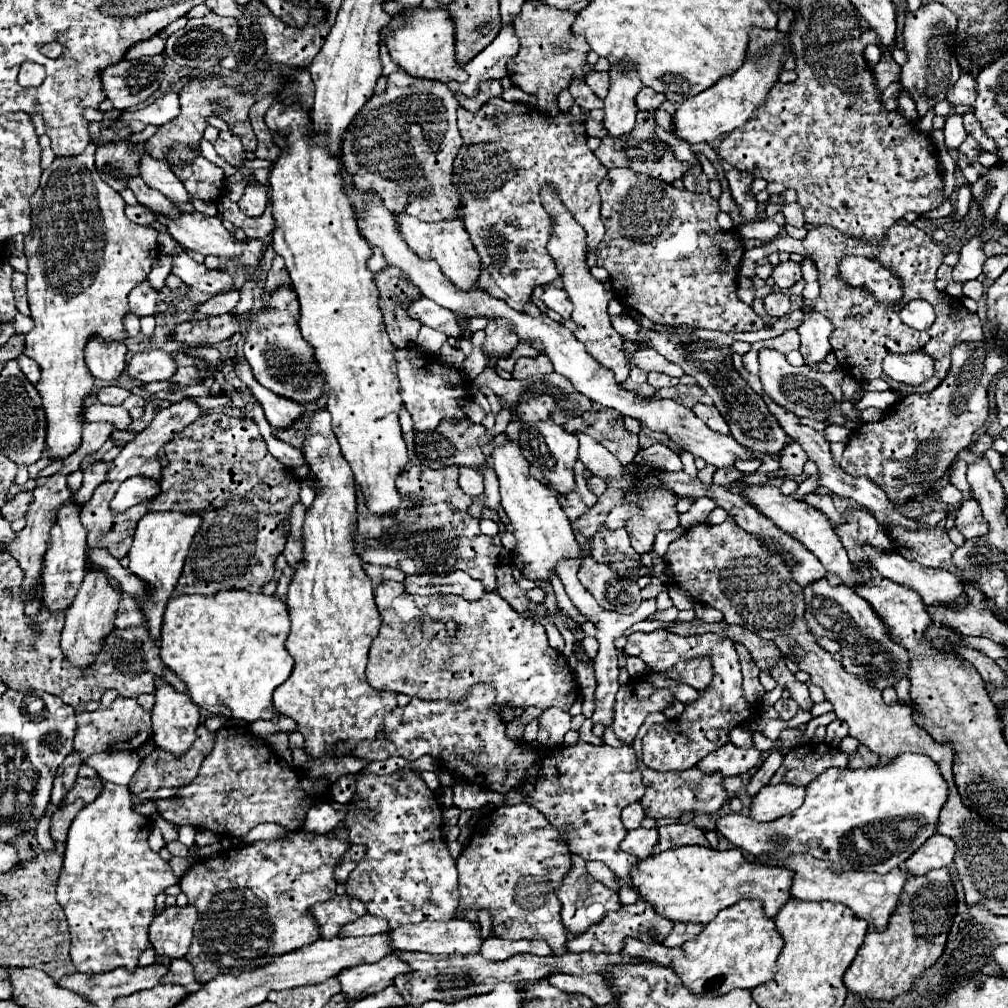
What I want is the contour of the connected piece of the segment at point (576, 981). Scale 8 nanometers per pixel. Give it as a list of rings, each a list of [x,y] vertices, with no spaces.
[[[553,973],[553,977],[547,977],[551,985],[555,985],[561,991],[567,993],[583,993],[587,995],[595,1005],[607,1005],[615,997],[609,991],[609,983],[601,979],[599,973],[583,975],[583,977],[569,977],[565,973]]]

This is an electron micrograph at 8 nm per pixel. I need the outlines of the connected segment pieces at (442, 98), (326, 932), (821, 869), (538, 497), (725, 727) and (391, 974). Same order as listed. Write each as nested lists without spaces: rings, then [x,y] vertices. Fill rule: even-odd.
[[[401,69],[391,73],[387,77],[385,93],[379,97],[371,97],[371,101],[353,119],[343,137],[343,165],[353,175],[355,187],[359,191],[373,189],[375,193],[379,193],[391,213],[405,211],[427,223],[449,217],[461,219],[461,215],[457,213],[459,195],[451,183],[453,159],[457,155],[457,149],[463,145],[463,139],[457,131],[457,107],[459,103],[455,95],[443,83],[409,77]]]
[[[343,893],[343,895],[337,895],[337,897],[325,901],[325,903],[313,905],[311,913],[319,921],[321,937],[333,939],[333,937],[337,937],[339,929],[345,923],[357,921],[359,917],[363,917],[367,913],[367,909],[365,909],[363,901],[357,901],[357,899],[349,897],[347,893]]]
[[[795,855],[787,857],[781,861],[781,867],[791,869],[793,875],[793,887],[791,895],[795,899],[807,899],[807,901],[833,901],[833,903],[843,903],[849,907],[855,917],[867,921],[869,925],[877,927],[879,931],[885,929],[889,923],[889,917],[893,909],[897,907],[897,901],[903,893],[903,885],[907,881],[907,873],[901,869],[893,869],[885,875],[877,873],[863,873],[863,871],[849,871],[849,873],[837,873],[825,865],[821,859],[813,859],[809,855]]]
[[[513,441],[499,445],[491,453],[493,469],[499,477],[501,487],[501,507],[507,513],[509,523],[513,525],[513,535],[517,539],[515,551],[511,553],[513,565],[521,571],[523,577],[537,583],[543,589],[545,583],[551,583],[551,575],[557,571],[557,565],[567,559],[579,559],[581,547],[571,531],[569,519],[561,509],[557,497],[537,479],[529,475],[529,463],[521,453],[521,447]]]
[[[657,629],[657,631],[651,631],[651,633],[631,633],[627,637],[625,653],[641,657],[651,669],[659,669],[659,671],[673,667],[677,661],[693,659],[693,657],[701,657],[701,655],[709,655],[711,661],[713,661],[713,681],[709,683],[707,691],[701,691],[697,703],[687,705],[681,719],[673,721],[671,727],[655,727],[645,735],[645,739],[643,739],[643,763],[651,769],[671,771],[671,769],[693,767],[707,753],[725,745],[729,741],[729,731],[733,727],[741,725],[745,719],[749,719],[751,709],[755,709],[743,697],[741,667],[739,667],[739,661],[737,661],[735,647],[731,645],[729,639],[717,637],[713,633],[681,637],[681,635],[669,633],[665,629]],[[709,729],[719,731],[717,743],[715,741],[711,743],[705,737],[705,733]]]
[[[387,955],[377,963],[363,963],[353,969],[345,969],[337,975],[341,993],[345,997],[357,999],[383,991],[399,973],[407,973],[409,965],[397,955]]]

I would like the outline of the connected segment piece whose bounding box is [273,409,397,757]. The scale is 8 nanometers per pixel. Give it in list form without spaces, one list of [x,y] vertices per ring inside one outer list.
[[[317,409],[311,415],[309,429],[305,431],[303,457],[309,465],[311,481],[317,485],[315,503],[305,511],[303,521],[303,559],[293,567],[293,577],[287,591],[287,613],[291,619],[291,631],[285,641],[285,649],[295,659],[295,667],[289,679],[273,693],[273,705],[279,713],[291,717],[305,737],[305,751],[311,757],[323,753],[335,755],[335,741],[343,739],[353,749],[363,739],[375,739],[385,721],[385,713],[397,707],[397,695],[391,691],[377,691],[365,679],[365,665],[369,645],[375,639],[381,615],[375,605],[373,585],[363,571],[363,561],[353,551],[353,533],[357,529],[357,495],[353,485],[353,473],[339,451],[337,437],[331,429],[331,417],[327,409]]]

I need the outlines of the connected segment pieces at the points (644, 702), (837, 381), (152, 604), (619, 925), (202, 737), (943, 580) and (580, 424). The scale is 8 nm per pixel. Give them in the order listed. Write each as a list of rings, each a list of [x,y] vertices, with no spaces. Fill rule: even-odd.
[[[647,677],[631,679],[617,691],[615,721],[611,725],[613,733],[619,741],[631,745],[645,717],[649,713],[663,713],[673,705],[673,701],[675,695],[669,687],[655,687],[647,681]]]
[[[761,349],[759,351],[759,363],[761,363],[759,379],[763,383],[765,395],[771,401],[775,401],[783,409],[795,413],[799,419],[803,419],[803,417],[805,419],[817,419],[817,421],[823,421],[825,425],[845,427],[847,417],[841,413],[841,401],[843,401],[841,381],[845,377],[845,373],[841,369],[835,369],[831,373],[815,373],[815,371],[809,371],[805,365],[793,367],[775,349]]]
[[[155,511],[155,513],[143,515],[141,521],[137,523],[135,539],[133,539],[133,545],[129,549],[129,559],[131,559],[129,569],[131,569],[131,573],[141,577],[151,587],[149,589],[151,591],[149,601],[143,601],[143,599],[137,599],[137,601],[139,601],[141,609],[145,611],[147,627],[149,627],[149,633],[153,639],[159,639],[159,629],[161,629],[165,605],[167,605],[169,597],[173,595],[173,589],[175,589],[177,579],[181,575],[189,545],[193,541],[193,535],[197,533],[201,521],[203,521],[201,513]]]
[[[639,899],[633,905],[623,905],[619,911],[607,913],[601,923],[589,927],[585,933],[569,939],[565,945],[567,945],[567,951],[573,951],[573,953],[585,953],[585,951],[589,951],[589,953],[619,953],[625,945],[623,943],[625,937],[635,937],[635,939],[641,939],[643,943],[663,943],[663,939],[669,935],[671,929],[673,929],[673,921],[669,921],[667,917],[661,917],[649,903]]]
[[[199,725],[197,727],[197,739],[189,747],[189,753],[185,753],[185,757],[173,757],[171,753],[165,753],[163,749],[157,749],[157,759],[159,761],[155,761],[153,765],[147,765],[145,761],[141,761],[139,769],[135,771],[135,775],[129,781],[129,789],[139,799],[169,799],[169,797],[175,797],[179,793],[179,787],[189,785],[197,777],[197,771],[201,767],[203,757],[213,747],[213,739],[215,739],[215,735],[209,733],[203,725]]]
[[[861,545],[861,551],[865,551],[865,555],[869,557],[869,563],[887,579],[899,583],[899,585],[905,585],[909,589],[913,589],[915,593],[921,595],[921,599],[925,601],[925,605],[933,605],[937,601],[945,601],[945,603],[951,603],[951,601],[963,601],[963,585],[961,581],[945,571],[945,569],[931,569],[931,567],[925,567],[921,563],[913,563],[913,561],[907,561],[905,557],[901,557],[897,551],[885,551],[885,553],[879,553],[877,549],[873,549],[871,545]]]
[[[595,401],[591,403],[589,411],[565,423],[563,429],[573,435],[587,433],[595,437],[595,441],[607,447],[621,461],[621,465],[631,463],[639,451],[639,437],[623,427],[621,413],[617,413],[615,409],[605,409]]]

